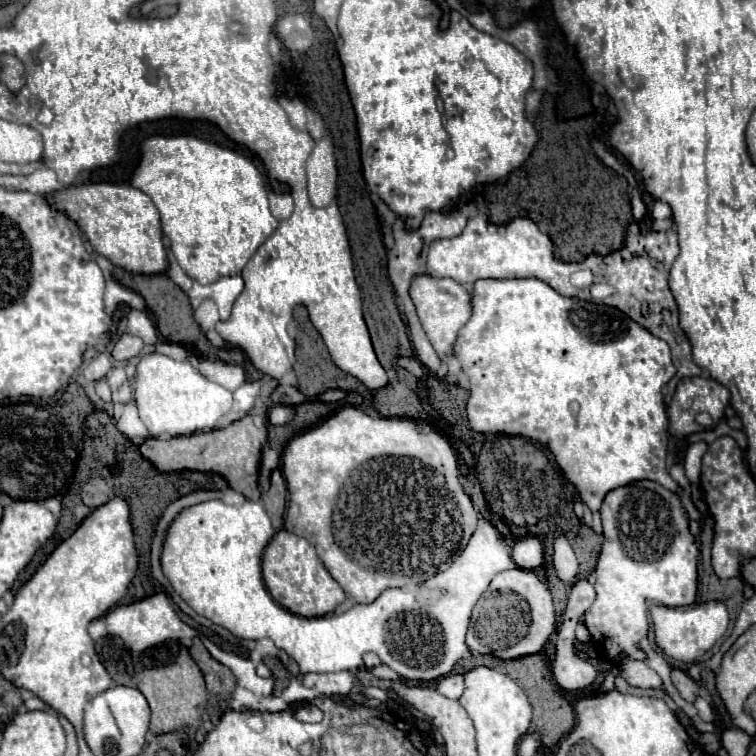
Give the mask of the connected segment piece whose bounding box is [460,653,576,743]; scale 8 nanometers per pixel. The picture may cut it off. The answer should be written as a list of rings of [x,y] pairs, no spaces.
[[[540,653],[536,655],[526,655],[526,657],[520,657],[520,659],[510,659],[510,661],[504,661],[504,659],[496,659],[494,655],[474,655],[470,661],[462,663],[464,667],[460,671],[466,671],[468,667],[476,667],[476,665],[484,665],[484,667],[492,667],[500,673],[506,673],[510,679],[514,679],[522,689],[524,693],[528,695],[532,707],[534,707],[534,717],[532,717],[532,727],[530,731],[532,733],[538,733],[540,737],[544,737],[544,741],[548,743],[558,743],[564,735],[568,735],[574,727],[574,711],[570,707],[570,703],[556,691],[554,683],[552,683],[552,673],[550,673],[550,667],[548,663],[544,661],[544,657]]]

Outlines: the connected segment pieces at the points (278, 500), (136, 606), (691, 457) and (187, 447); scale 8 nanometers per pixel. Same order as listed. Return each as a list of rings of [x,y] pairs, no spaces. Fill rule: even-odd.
[[[276,469],[272,473],[272,487],[266,495],[266,505],[264,505],[264,509],[268,511],[268,517],[272,519],[274,529],[282,529],[284,507],[286,507],[286,485],[284,485],[282,473]]]
[[[156,593],[152,597],[136,601],[132,605],[114,607],[114,609],[110,609],[104,615],[104,623],[106,623],[110,635],[120,637],[132,651],[138,651],[138,653],[144,651],[144,649],[148,649],[148,647],[154,647],[154,645],[158,645],[158,643],[162,643],[166,639],[191,639],[199,635],[196,630],[188,627],[178,617],[178,613],[174,611],[170,599],[164,593]]]
[[[701,441],[688,445],[684,451],[683,468],[691,485],[700,483],[701,458],[707,449],[708,445]]]
[[[270,379],[256,399],[256,405],[252,411],[230,423],[224,429],[200,433],[200,435],[188,435],[188,437],[172,437],[168,441],[162,439],[148,439],[140,445],[140,453],[150,459],[160,471],[182,471],[182,469],[194,469],[194,471],[214,471],[226,477],[230,487],[234,487],[238,493],[246,495],[250,501],[260,499],[258,491],[258,463],[260,463],[260,451],[266,441],[266,423],[268,423],[268,409],[272,405],[270,395],[274,387],[278,385],[276,379]],[[250,455],[250,475],[246,473],[246,459]]]

